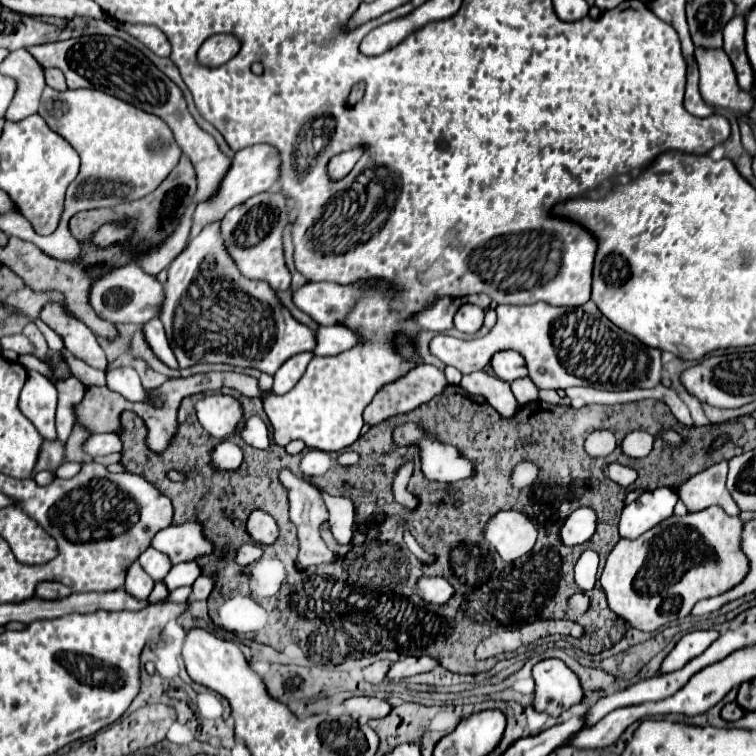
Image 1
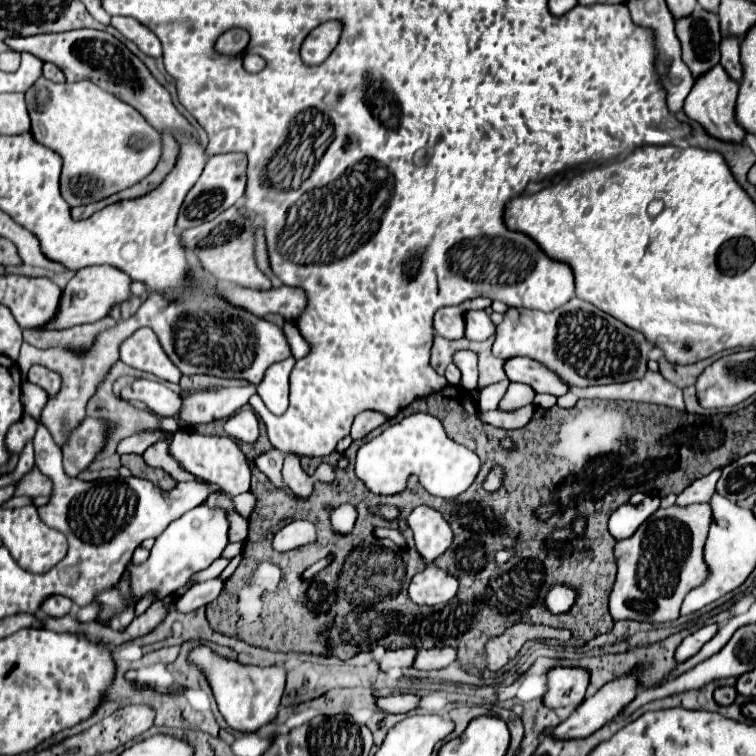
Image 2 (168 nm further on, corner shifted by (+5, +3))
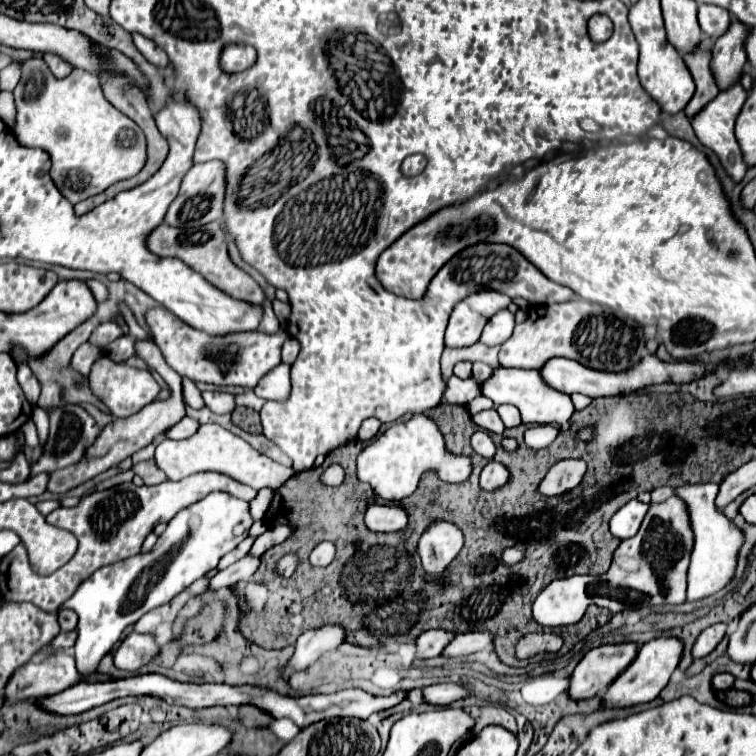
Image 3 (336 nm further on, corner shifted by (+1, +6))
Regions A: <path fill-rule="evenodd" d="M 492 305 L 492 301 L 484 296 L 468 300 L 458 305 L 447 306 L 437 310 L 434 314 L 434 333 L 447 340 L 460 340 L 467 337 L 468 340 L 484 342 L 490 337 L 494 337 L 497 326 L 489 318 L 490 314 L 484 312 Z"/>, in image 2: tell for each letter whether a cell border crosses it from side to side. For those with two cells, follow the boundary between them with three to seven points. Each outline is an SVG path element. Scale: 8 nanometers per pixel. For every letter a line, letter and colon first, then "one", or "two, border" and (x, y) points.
A: two, border (483, 311), (481, 309), (471, 309), (465, 314), (465, 336)

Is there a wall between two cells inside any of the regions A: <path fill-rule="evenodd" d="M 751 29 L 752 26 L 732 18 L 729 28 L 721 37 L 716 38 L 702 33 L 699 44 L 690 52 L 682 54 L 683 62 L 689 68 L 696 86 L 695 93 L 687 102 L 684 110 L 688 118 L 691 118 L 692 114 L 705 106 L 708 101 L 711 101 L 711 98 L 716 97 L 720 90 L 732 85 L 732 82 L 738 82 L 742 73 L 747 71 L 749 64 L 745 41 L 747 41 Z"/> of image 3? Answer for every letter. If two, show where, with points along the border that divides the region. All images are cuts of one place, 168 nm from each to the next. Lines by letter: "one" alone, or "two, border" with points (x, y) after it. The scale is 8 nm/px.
A: two, border (716, 38), (711, 50), (710, 64), (714, 79), (720, 89)

